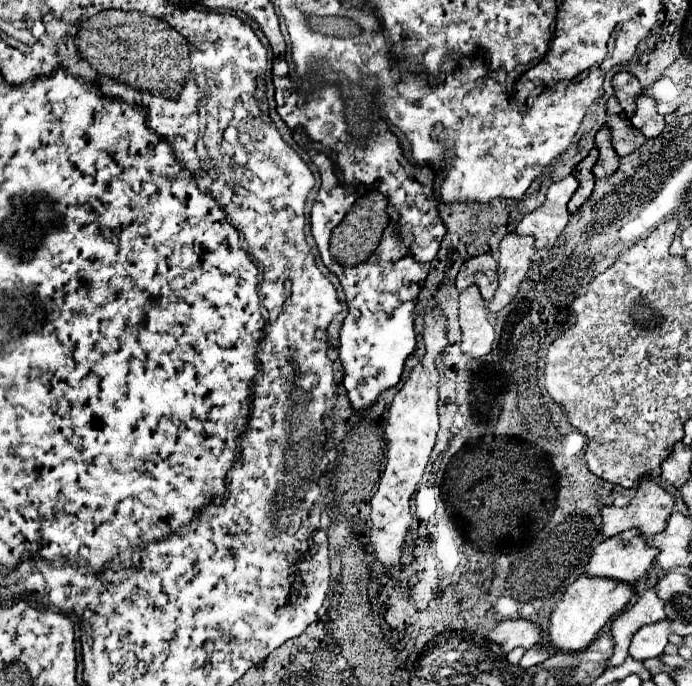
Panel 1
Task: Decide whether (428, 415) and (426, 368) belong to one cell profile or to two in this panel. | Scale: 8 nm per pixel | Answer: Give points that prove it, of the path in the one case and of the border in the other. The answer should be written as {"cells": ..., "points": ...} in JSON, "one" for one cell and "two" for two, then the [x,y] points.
{"cells":"one","points":[[423,392]]}

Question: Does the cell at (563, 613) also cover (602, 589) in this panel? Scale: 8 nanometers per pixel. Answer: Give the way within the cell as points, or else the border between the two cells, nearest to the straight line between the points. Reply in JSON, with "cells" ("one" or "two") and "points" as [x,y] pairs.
{"cells":"one","points":[[586,612]]}

